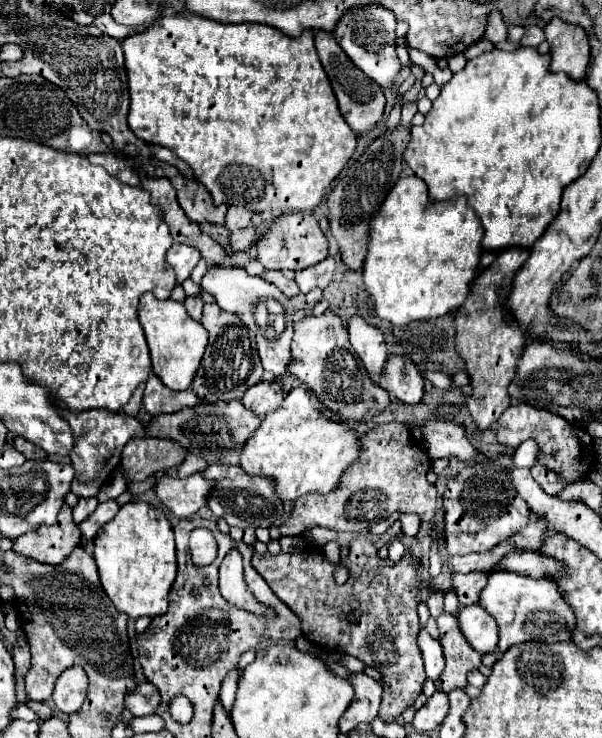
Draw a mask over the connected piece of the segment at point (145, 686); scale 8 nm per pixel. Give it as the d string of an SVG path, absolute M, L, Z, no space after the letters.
M142 683L136 685L134 691L130 691L124 699L124 707L134 715L134 717L142 717L142 715L152 715L154 707L158 707L160 703L160 695L158 689L152 683Z

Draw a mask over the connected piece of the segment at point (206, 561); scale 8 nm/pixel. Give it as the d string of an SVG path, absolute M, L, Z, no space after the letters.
M194 529L190 535L190 555L196 567L206 567L216 559L216 539L208 529Z

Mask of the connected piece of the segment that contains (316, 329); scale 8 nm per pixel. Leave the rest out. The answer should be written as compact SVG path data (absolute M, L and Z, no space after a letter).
M326 311L320 317L302 317L300 321L294 321L290 347L292 363L288 363L288 373L296 377L306 391L316 395L326 409L334 411L342 423L368 423L386 409L390 395L376 383L370 383L370 375L366 375L358 355L332 355L336 349L350 349L346 323L338 315Z

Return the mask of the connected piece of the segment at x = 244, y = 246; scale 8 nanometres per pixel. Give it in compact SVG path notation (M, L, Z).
M250 227L250 229L242 229L242 231L236 231L230 235L230 249L234 251L248 251L254 247L258 235L256 235L256 229Z

